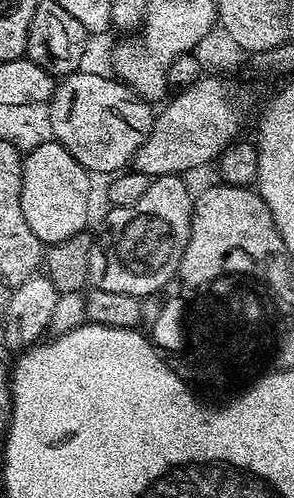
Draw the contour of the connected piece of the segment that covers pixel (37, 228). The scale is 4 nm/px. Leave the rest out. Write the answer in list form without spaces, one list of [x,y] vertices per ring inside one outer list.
[[[51,141],[25,152],[22,160],[22,188],[20,189],[20,205],[24,209],[24,221],[28,221],[28,229],[36,233],[43,245],[68,241],[68,237],[76,237],[76,233],[87,230],[86,222],[90,219],[90,179],[91,172],[83,169],[57,141]]]

